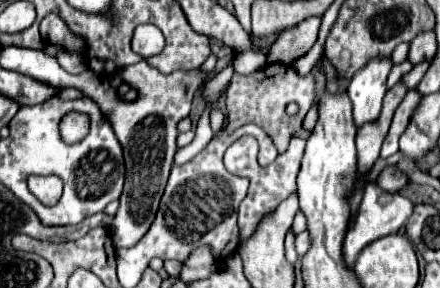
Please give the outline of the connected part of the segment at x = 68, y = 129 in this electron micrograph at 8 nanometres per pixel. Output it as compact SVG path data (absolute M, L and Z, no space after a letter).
M69 112L63 116L59 130L61 130L61 140L65 144L75 144L77 140L85 138L85 134L89 132L89 116Z

